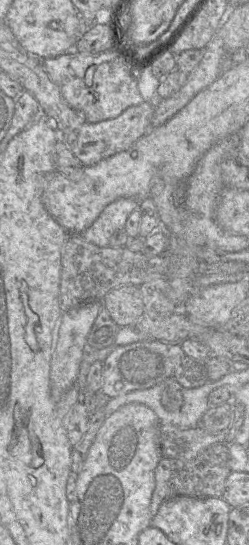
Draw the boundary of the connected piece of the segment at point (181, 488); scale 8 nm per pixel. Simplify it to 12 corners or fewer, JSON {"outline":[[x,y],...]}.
{"outline":[[228,443],[191,460],[162,457],[152,517],[171,497],[222,497]]}

